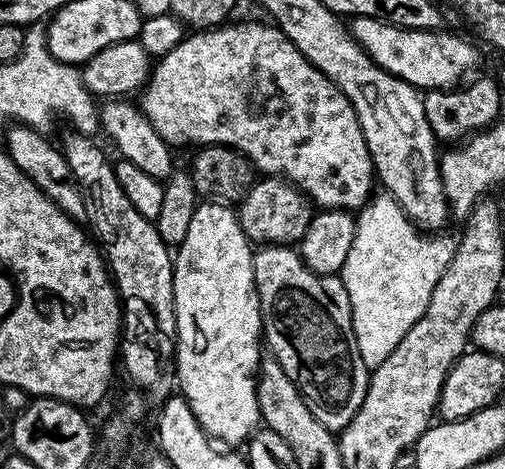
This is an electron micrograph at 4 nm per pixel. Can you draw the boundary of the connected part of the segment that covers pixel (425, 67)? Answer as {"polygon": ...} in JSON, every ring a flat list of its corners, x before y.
{"polygon":[[354,17,351,22,353,38,371,56,375,65,399,76,422,92,456,87,474,73,472,70,481,58,480,52,467,39,460,38,457,34,444,34,443,31,441,28,404,30,403,27,393,26,390,22,381,22,378,18]]}

